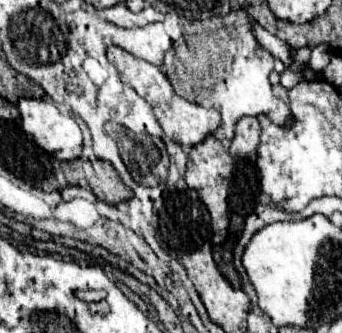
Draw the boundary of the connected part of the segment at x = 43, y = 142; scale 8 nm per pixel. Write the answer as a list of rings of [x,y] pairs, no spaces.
[[[22,99],[18,101],[22,129],[46,153],[60,161],[72,161],[82,155],[82,131],[70,115],[62,115],[52,103]]]

